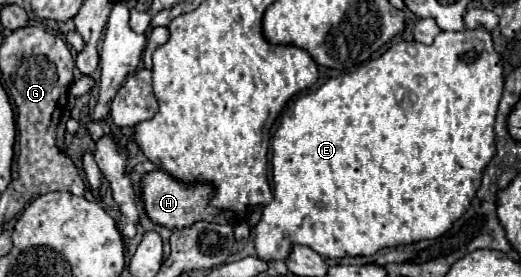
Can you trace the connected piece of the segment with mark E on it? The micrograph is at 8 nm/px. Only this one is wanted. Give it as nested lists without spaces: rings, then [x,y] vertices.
[[[474,29],[474,31],[462,31],[462,33],[442,31],[434,39],[432,45],[424,45],[424,43],[416,43],[416,41],[394,43],[378,59],[363,63],[355,70],[347,72],[346,75],[326,81],[320,89],[306,93],[304,97],[298,97],[284,111],[280,125],[274,133],[274,143],[272,143],[272,149],[274,149],[274,153],[272,153],[274,201],[264,207],[262,217],[254,227],[256,255],[264,261],[276,261],[276,259],[286,261],[292,245],[306,245],[306,247],[312,247],[314,251],[318,251],[326,259],[342,259],[342,257],[356,257],[356,255],[370,257],[384,247],[398,247],[398,245],[416,243],[420,239],[440,237],[470,207],[470,203],[481,185],[482,171],[496,153],[494,117],[498,111],[498,103],[502,99],[502,85],[504,85],[502,61],[492,45],[492,37],[484,29]]]

